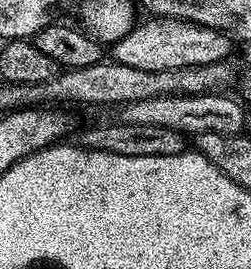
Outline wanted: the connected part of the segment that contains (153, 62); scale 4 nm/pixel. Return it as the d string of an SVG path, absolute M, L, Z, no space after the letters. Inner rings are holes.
M150 17L145 20L139 20L134 28L128 31L128 35L124 35L119 41L113 42L113 60L124 63L124 67L136 67L139 71L172 71L184 67L220 63L231 56L229 54L230 45L232 46L231 38L212 27L204 27L191 21L181 21L171 17Z

